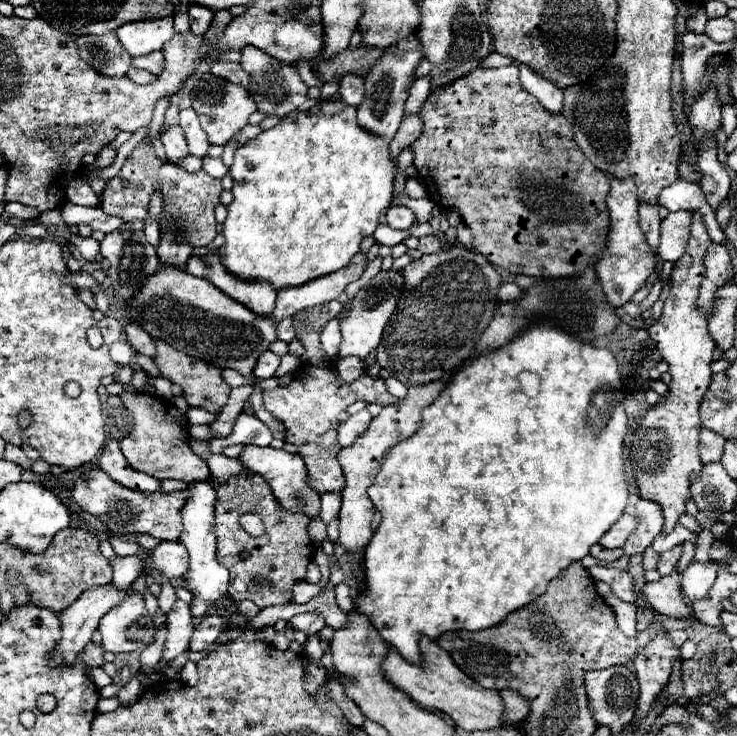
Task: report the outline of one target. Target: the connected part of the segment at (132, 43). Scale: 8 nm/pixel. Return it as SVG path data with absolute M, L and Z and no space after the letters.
M173 17L141 19L117 29L117 37L131 57L139 57L139 55L147 55L151 51L163 49L163 45L173 35L175 35Z

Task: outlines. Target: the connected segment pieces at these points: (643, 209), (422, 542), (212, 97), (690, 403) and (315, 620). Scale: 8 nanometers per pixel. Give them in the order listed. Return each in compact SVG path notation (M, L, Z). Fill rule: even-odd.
M641 203L639 205L639 227L657 259L657 247L659 247L659 215L657 215L657 205L649 205L649 203Z
M539 323L537 327L529 327L523 335L515 337L507 347L501 347L495 353L487 353L475 361L465 363L451 377L443 393L423 411L423 423L419 431L413 437L393 445L385 453L379 465L377 479L369 487L369 497L383 519L373 539L365 547L363 587L359 589L355 605L359 613L369 617L371 625L379 631L379 635L403 655L403 659L411 663L421 663L419 639L423 635L435 641L447 631L477 631L499 625L503 617L507 617L511 611L517 611L519 607L525 607L527 603L543 595L549 581L559 577L571 561L581 561L585 555L589 555L591 545L599 543L609 527L623 515L629 499L629 483L621 457L623 439L627 433L623 399L625 393L621 389L617 361L609 349L581 343L559 327L551 327L551 323ZM523 373L533 375L533 389L521 385L519 375Z
M207 73L201 77L201 81L193 89L193 109L199 115L201 127L207 131L209 143L225 145L239 129L243 129L247 125L247 119L257 109L257 105L241 85L233 85L221 77Z
M695 211L687 251L675 263L671 273L671 293L663 305L661 317L653 327L647 329L659 353L669 363L673 383L669 385L669 393L647 409L647 415L633 431L629 447L629 469L635 475L635 493L641 499L661 505L665 517L663 533L671 533L679 521L679 515L685 513L685 503L691 499L691 475L699 473L703 467L699 459L699 405L711 383L711 357L715 343L707 331L707 319L699 313L695 301L699 297L699 287L705 273L703 255L709 245L711 239L703 227L701 215Z
M301 613L301 615L295 615L289 619L289 627L293 631L313 635L313 633L319 633L325 627L325 623L323 623L323 617L315 615L315 613Z

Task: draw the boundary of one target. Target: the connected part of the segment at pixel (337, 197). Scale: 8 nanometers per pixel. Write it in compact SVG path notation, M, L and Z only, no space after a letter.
M323 101L309 111L293 111L277 127L263 131L235 153L231 165L233 203L223 221L225 245L217 249L223 267L243 281L267 281L275 291L299 287L345 267L361 241L373 235L381 209L393 195L389 147L357 123L357 109L343 101Z

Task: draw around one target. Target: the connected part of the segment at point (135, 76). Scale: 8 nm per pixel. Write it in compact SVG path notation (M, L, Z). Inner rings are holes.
M131 68L127 73L127 77L131 79L131 81L140 84L150 84L156 79L156 76L141 69Z

